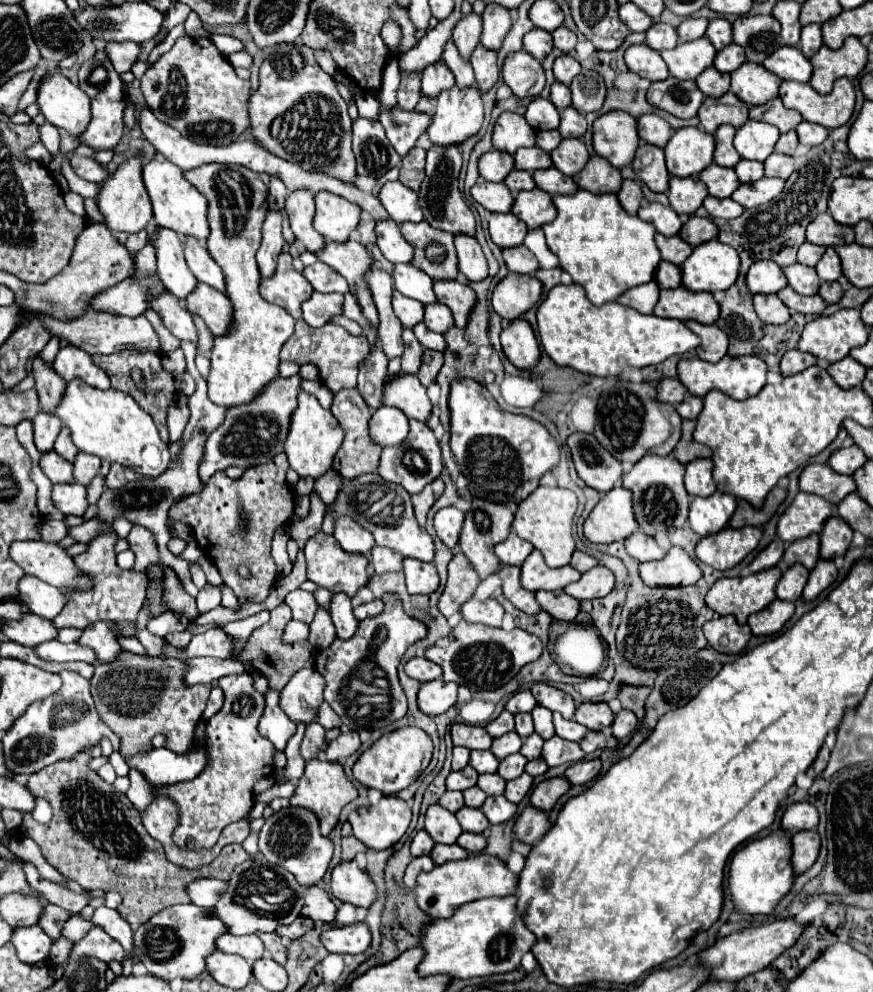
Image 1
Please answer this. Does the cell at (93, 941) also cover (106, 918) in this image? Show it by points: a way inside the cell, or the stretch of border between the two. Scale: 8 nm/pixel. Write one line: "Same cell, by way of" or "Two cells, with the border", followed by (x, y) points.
Two cells, with the border (95, 926), (102, 927), (112, 939), (121, 943), (122, 947), (127, 951), (127, 959), (121, 964)

